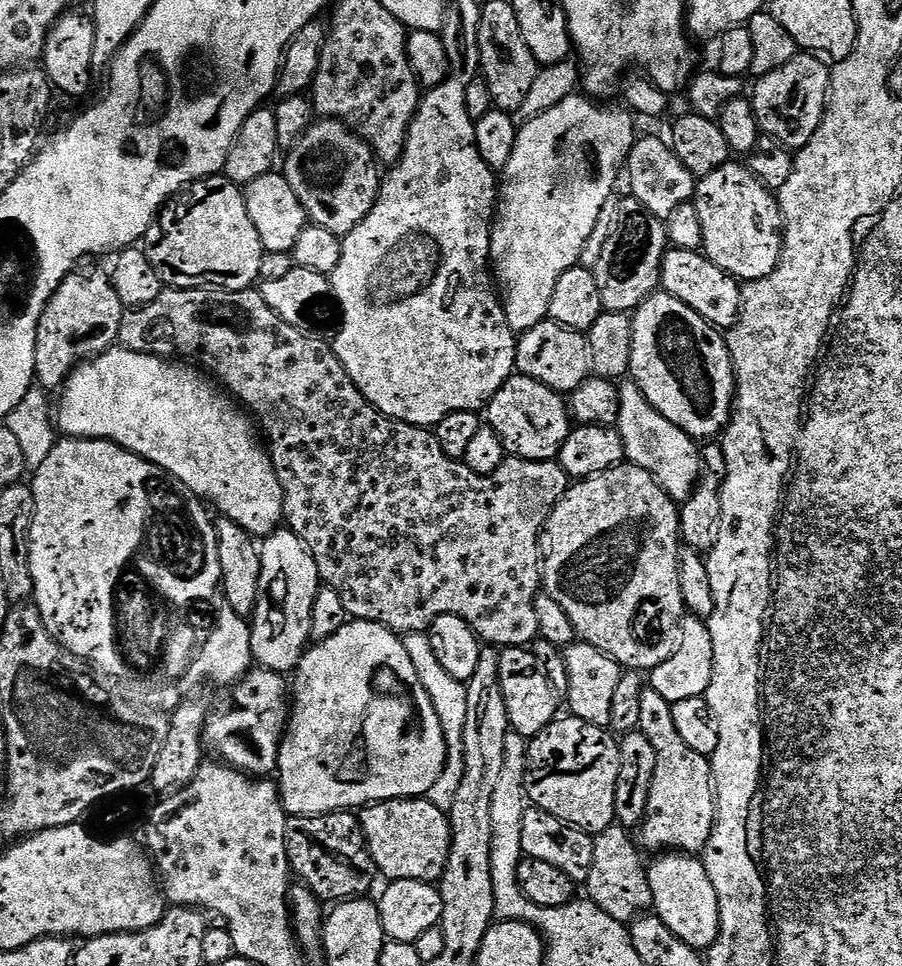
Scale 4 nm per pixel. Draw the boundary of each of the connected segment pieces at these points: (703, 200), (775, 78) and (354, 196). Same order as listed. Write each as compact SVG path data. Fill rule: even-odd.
M729 162L722 165L714 174L699 177L694 203L698 219L702 222L702 249L714 266L718 266L741 282L765 280L778 266L784 245L784 215L780 201L773 189L766 187L743 163Z
M798 54L786 66L778 66L778 70L759 77L755 83L750 88L750 99L761 133L783 148L804 148L814 138L828 108L828 94L832 90L829 65L815 54Z
M317 119L285 156L282 174L302 202L309 221L322 230L342 238L374 210L380 193L381 165L369 144L341 120Z

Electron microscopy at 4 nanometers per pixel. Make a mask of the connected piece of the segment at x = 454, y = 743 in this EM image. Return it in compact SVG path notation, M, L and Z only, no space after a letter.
M428 632L407 633L406 647L410 654L410 662L414 662L414 670L418 670L420 684L426 690L430 702L438 714L438 720L442 722L442 734L446 738L448 757L444 763L444 769L438 778L438 782L434 782L434 786L430 786L426 797L434 806L446 810L450 806L454 806L454 794L458 791L458 785L462 783L462 770L466 770L466 762L462 758L462 733L466 726L466 694L468 693L468 686L465 681L446 674Z

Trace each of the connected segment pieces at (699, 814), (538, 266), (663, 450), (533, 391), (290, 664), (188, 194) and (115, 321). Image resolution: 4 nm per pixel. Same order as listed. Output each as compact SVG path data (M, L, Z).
M648 687L642 694L642 718L640 719L639 731L646 734L646 738L650 738L650 744L654 746L656 754L656 766L654 768L654 782L650 786L650 798L646 802L646 814L644 821L638 829L638 840L645 849L656 852L652 854L663 854L669 850L674 852L682 852L685 854L700 854L703 853L705 846L710 842L710 834L714 830L714 822L716 821L716 785L712 782L712 761L709 757L698 754L694 750L690 750L690 746L686 746L686 742L682 742L682 734L678 734L677 727L674 726L674 718L672 717L672 705L666 702L666 698L662 698L662 694L658 694Z
M573 94L546 110L546 114L523 125L516 133L514 154L510 154L510 162L506 162L502 169L496 215L492 221L490 267L506 322L517 334L523 334L548 319L550 298L554 298L558 278L581 263L580 255L588 239L595 234L596 223L612 196L616 175L619 172L621 175L622 165L637 142L638 132L632 129L634 116L631 111L623 107L604 108L598 104L601 103L591 97Z
M621 383L619 390L620 413L615 427L620 430L627 463L637 464L651 474L662 486L662 490L666 490L671 500L689 500L702 475L702 452L697 441L687 436L678 426L674 426L674 422L662 418L662 414L658 414L658 410L650 406L636 383Z
M513 374L494 394L486 409L486 424L502 438L505 453L517 460L556 460L574 427L569 405L561 393L519 374Z
M280 530L267 537L260 549L262 558L261 598L250 617L252 625L252 659L261 668L281 674L295 673L309 647L310 614L322 581L318 566L307 546L290 530Z
M223 174L208 176L177 192L164 205L158 222L149 228L142 244L150 258L150 266L154 266L158 278L169 288L224 288L227 292L241 292L260 280L265 254L262 238L258 238L258 230L254 230L254 222L250 219L250 210L246 210L241 185L230 182Z
M77 267L61 282L48 305L44 307L44 313L38 322L35 383L45 390L63 389L68 377L72 375L72 371L76 367L101 356L102 353L113 347L120 338L120 327L126 309L114 290L111 275L105 269L103 272L100 268L84 267Z

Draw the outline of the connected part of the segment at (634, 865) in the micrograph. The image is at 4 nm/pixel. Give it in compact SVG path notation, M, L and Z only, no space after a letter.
M613 826L595 833L594 862L590 866L586 881L587 899L623 925L652 908L652 891L646 860L640 857L639 851L641 852L641 849L633 833L623 826Z

